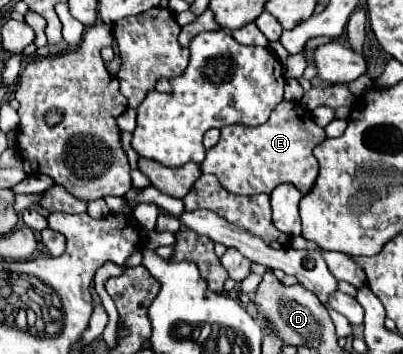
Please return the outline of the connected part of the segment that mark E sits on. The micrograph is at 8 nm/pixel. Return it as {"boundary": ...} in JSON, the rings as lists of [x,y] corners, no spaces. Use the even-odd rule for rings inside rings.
{"boundary":[[[283,100],[271,112],[269,120],[261,126],[223,126],[221,138],[217,146],[207,150],[201,170],[215,174],[219,178],[219,184],[233,194],[271,194],[271,190],[281,182],[291,182],[305,194],[319,174],[319,164],[313,156],[313,148],[321,144],[325,138],[327,136],[315,134],[313,116],[305,106],[301,106],[299,102]]]}

